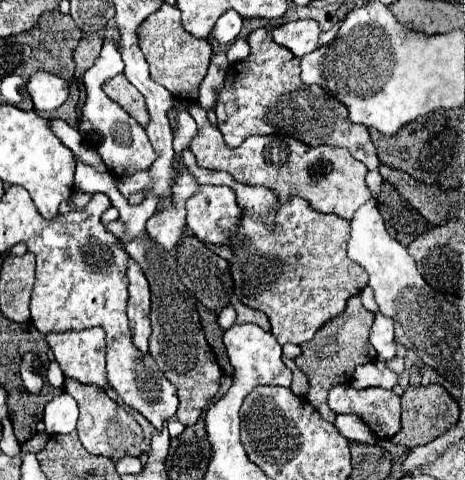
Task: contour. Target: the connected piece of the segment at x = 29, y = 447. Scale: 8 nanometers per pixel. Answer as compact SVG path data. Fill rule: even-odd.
M45 431L36 433L33 438L26 442L26 452L37 453L37 451L45 449L45 439L49 439L49 435Z

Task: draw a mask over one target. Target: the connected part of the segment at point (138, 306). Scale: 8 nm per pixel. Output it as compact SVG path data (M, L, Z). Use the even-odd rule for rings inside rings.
M129 259L129 305L127 305L127 315L129 315L129 325L133 331L133 343L137 349L147 353L147 343L151 335L151 321L149 321L149 283L141 271L141 267Z

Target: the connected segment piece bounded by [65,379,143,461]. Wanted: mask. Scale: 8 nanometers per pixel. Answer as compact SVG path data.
M65 379L65 391L77 401L79 405L79 421L77 421L77 433L83 443L83 447L93 455L103 455L113 461L119 461L125 455L141 457L143 453L143 431L141 425L133 419L129 411L125 411L121 405L109 399L107 393L97 393L97 387L83 385L79 381Z

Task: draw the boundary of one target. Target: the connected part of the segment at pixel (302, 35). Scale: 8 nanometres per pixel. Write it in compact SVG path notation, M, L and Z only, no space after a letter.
M297 19L271 31L277 45L287 47L293 55L303 57L319 47L319 23L315 19Z

